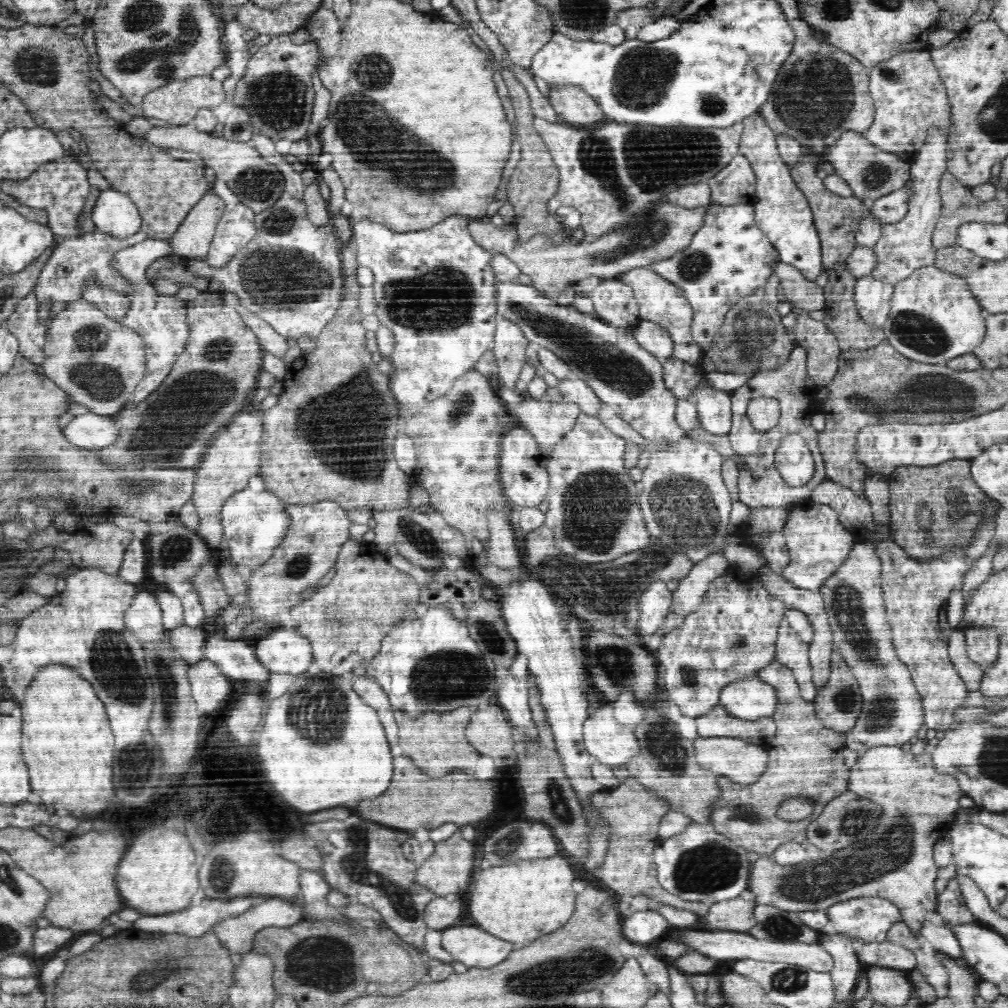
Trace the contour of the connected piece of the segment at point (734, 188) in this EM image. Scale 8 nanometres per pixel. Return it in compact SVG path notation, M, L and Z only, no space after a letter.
M738 153L726 168L723 168L714 178L707 181L711 188L711 202L724 206L752 203L755 198L756 177L750 161Z

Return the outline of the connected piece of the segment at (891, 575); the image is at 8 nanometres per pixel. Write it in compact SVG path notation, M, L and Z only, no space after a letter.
M993 499L981 505L981 521L969 543L957 549L944 549L934 559L913 558L890 536L875 544L875 552L882 565L879 584L882 587L883 606L895 652L898 652L898 660L910 669L911 680L925 712L926 728L944 733L948 733L955 724L962 724L954 718L954 711L968 696L968 689L955 666L952 666L952 661L948 660L949 636L954 629L946 624L946 608L938 606L948 604L952 590L961 590L966 572L988 550L994 536L999 505Z

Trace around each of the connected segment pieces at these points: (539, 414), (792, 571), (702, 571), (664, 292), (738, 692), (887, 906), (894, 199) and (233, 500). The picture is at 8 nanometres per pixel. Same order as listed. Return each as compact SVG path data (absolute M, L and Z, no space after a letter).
M545 399L522 401L507 414L518 416L520 427L530 431L544 454L552 450L567 431L572 430L581 408L575 402Z
M810 498L794 503L797 506L788 518L784 529L790 562L782 568L779 576L799 589L819 592L823 580L830 578L840 564L850 554L851 547L859 541L848 529L841 525L839 515L830 506L812 501Z
M723 553L710 554L708 558L698 564L694 564L688 572L686 578L680 580L676 591L672 592L672 606L670 612L666 614L664 626L654 632L652 636L640 634L641 640L646 646L646 650L654 652L654 636L664 636L676 626L682 623L683 618L690 614L702 602L702 596L706 594L710 582L726 572L730 567L730 562Z
M635 267L620 276L621 281L632 288L634 298L638 302L639 315L641 320L657 322L662 328L668 331L674 341L673 356L692 364L700 366L702 360L702 347L693 341L690 330L693 313L691 305L684 298L684 293L678 286L672 284L658 274L655 274L649 267Z
M758 676L727 683L719 695L719 705L740 719L771 718L775 714L776 703L778 697L774 688Z
M855 896L834 903L826 909L829 921L828 929L835 934L855 938L861 944L882 942L887 939L887 932L894 922L903 921L898 907L882 897Z
M909 182L901 189L894 190L886 196L882 196L869 203L869 210L872 211L877 218L880 218L882 225L892 225L899 219L906 216L908 210Z
M247 487L230 495L221 510L223 536L232 552L230 562L246 566L250 570L254 570L254 566L262 566L270 554L274 554L274 548L282 542L290 527L291 519L287 516L285 507L277 495L268 490L255 493Z

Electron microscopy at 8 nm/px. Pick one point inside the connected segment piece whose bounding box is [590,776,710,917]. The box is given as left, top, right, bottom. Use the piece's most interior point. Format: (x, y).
(633, 812)

